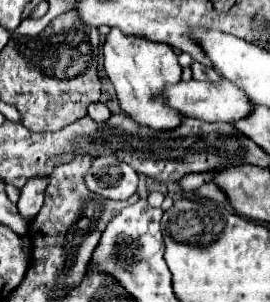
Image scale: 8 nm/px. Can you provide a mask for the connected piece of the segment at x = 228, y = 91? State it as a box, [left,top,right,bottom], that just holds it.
[164,80,252,122]

